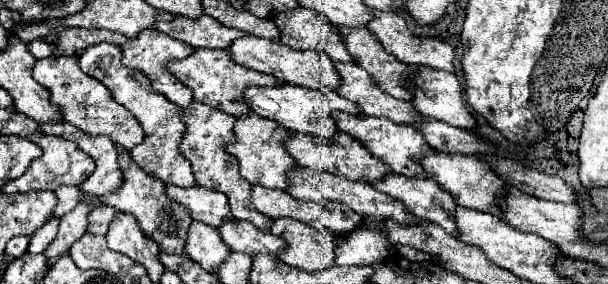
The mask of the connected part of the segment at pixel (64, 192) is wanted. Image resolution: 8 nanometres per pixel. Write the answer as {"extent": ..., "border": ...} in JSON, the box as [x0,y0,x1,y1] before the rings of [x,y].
{"extent":[56,185,84,217],"border":[[[72,185],[72,187],[58,187],[56,189],[56,197],[58,197],[58,205],[56,205],[56,217],[66,215],[68,211],[74,209],[74,205],[80,203],[80,197],[84,197],[84,191],[80,189],[80,185]]]}

